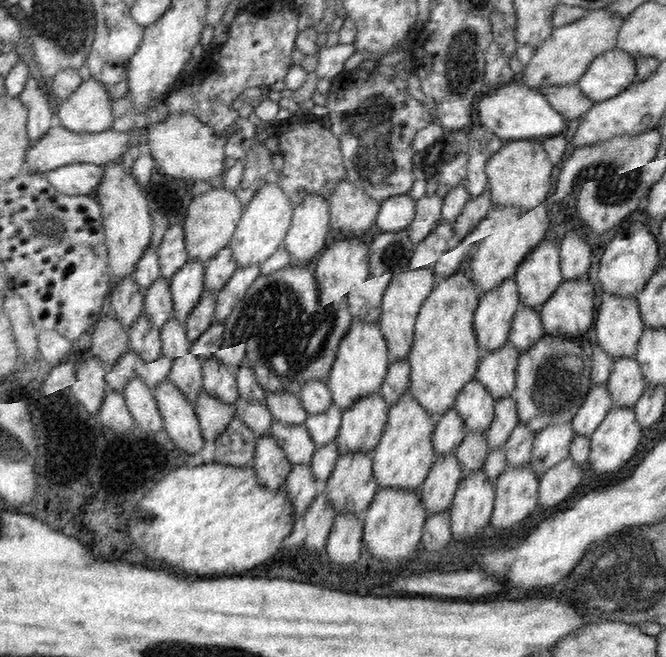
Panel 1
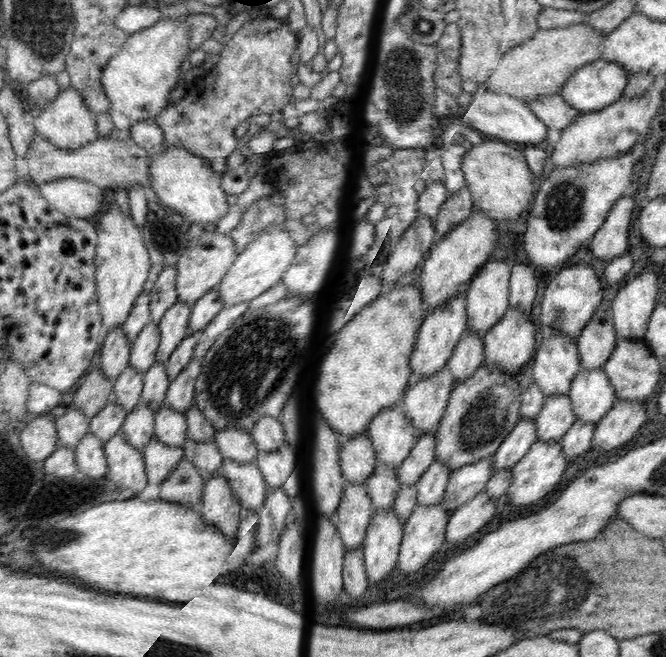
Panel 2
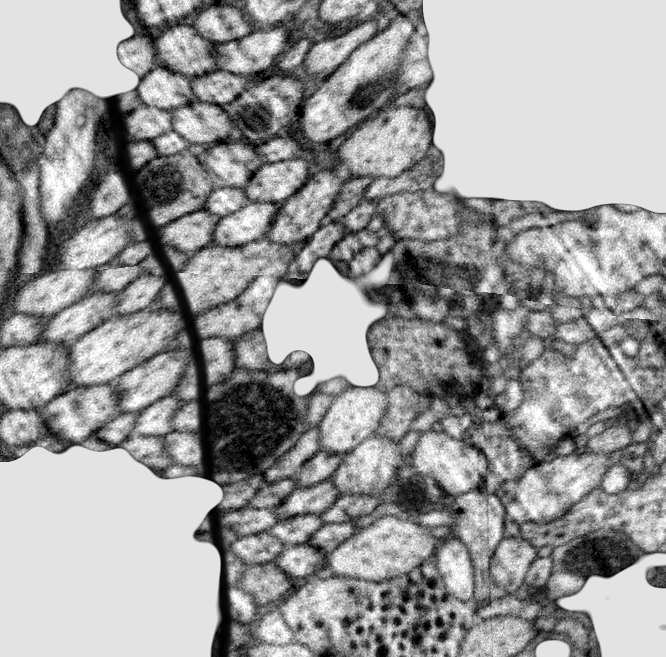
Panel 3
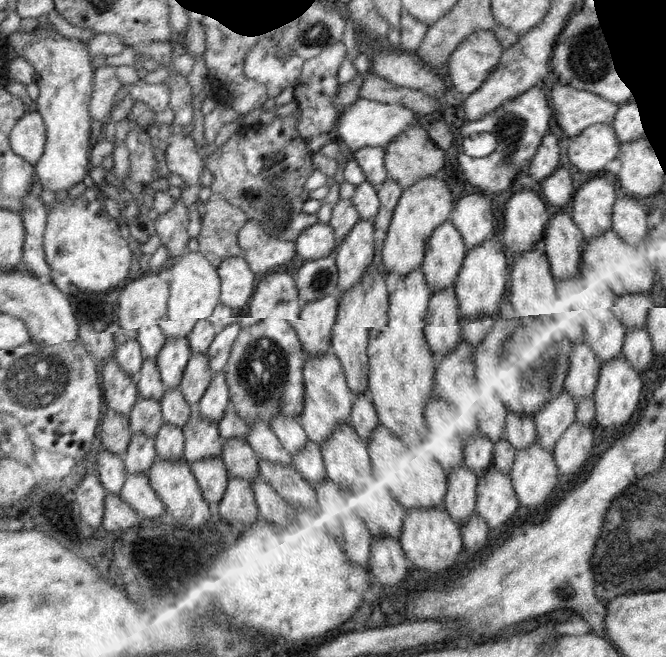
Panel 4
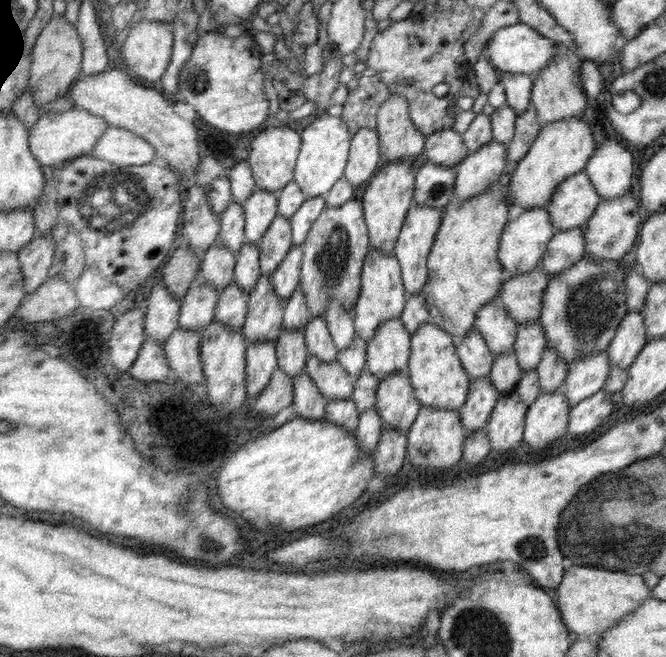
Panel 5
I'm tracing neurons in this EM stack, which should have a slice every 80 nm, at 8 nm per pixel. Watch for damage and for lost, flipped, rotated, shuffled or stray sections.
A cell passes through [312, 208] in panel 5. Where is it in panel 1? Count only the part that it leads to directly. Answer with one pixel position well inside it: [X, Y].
[239, 284]

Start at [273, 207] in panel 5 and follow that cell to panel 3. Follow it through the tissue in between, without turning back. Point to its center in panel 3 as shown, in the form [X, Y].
[317, 499]

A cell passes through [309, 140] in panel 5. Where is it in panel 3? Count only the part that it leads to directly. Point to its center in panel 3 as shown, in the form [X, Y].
[353, 416]

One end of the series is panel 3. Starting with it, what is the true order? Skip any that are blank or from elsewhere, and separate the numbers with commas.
3, 2, 1, 4, 5

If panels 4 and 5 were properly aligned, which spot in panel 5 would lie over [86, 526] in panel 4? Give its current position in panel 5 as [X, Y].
[110, 372]

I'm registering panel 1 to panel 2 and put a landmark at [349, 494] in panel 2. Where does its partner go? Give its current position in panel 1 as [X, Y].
[436, 475]

